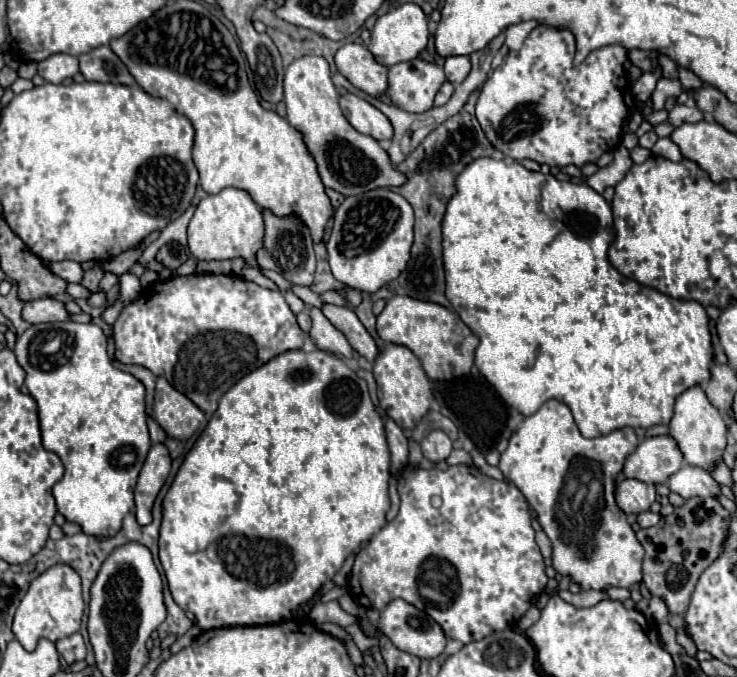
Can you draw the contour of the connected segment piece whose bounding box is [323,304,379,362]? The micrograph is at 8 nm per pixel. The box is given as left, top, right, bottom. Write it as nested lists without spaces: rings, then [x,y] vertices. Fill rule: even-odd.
[[[327,304],[323,306],[323,314],[331,320],[333,326],[337,326],[347,336],[351,346],[361,356],[365,356],[369,362],[375,362],[375,358],[379,356],[379,346],[369,336],[369,332],[365,330],[365,326],[359,322],[359,318],[351,308],[339,308],[339,306]]]

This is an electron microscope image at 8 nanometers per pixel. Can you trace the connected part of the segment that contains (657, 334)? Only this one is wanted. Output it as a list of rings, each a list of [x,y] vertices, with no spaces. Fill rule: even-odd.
[[[479,158],[479,160],[473,160],[461,174],[459,174],[459,180],[457,180],[457,194],[449,200],[447,204],[447,212],[445,212],[445,218],[443,218],[443,262],[445,262],[445,282],[446,297],[451,300],[455,300],[455,312],[461,316],[461,320],[479,336],[479,346],[475,350],[475,366],[479,368],[479,372],[487,378],[487,382],[499,392],[499,396],[515,410],[519,410],[521,414],[529,416],[529,414],[535,414],[539,410],[539,406],[543,402],[547,402],[549,398],[555,398],[555,400],[561,400],[565,402],[573,416],[575,416],[575,422],[581,430],[583,436],[587,438],[595,438],[595,436],[603,436],[603,434],[609,434],[613,430],[619,430],[619,428],[625,428],[625,426],[631,426],[631,428],[649,428],[649,426],[657,426],[657,424],[669,424],[671,416],[673,416],[673,404],[675,404],[675,398],[681,396],[685,390],[693,388],[693,386],[701,386],[705,384],[709,378],[711,378],[711,362],[713,362],[713,342],[711,342],[711,332],[709,332],[709,316],[705,312],[705,308],[699,304],[699,302],[683,302],[683,300],[675,300],[663,292],[657,292],[655,288],[649,288],[649,286],[643,286],[639,282],[633,282],[629,278],[625,278],[623,274],[619,274],[607,260],[607,248],[613,240],[615,232],[613,232],[613,216],[611,216],[611,208],[609,204],[603,200],[601,194],[597,194],[593,188],[589,188],[587,184],[573,184],[573,182],[559,182],[555,180],[553,176],[545,176],[541,172],[531,172],[527,170],[525,166],[517,164],[517,162],[503,162],[503,160],[495,160],[495,158]]]

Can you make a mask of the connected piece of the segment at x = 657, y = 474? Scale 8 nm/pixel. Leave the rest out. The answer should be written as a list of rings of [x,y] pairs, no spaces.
[[[673,436],[645,438],[625,460],[623,474],[647,484],[665,484],[683,466],[683,452]]]

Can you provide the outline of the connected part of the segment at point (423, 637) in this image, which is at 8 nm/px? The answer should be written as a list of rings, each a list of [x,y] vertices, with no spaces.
[[[393,600],[381,612],[379,628],[399,650],[409,652],[409,654],[419,656],[419,658],[437,658],[445,650],[445,644],[447,644],[447,636],[441,630],[441,626],[431,616],[417,610],[413,604],[405,602],[405,600]]]

